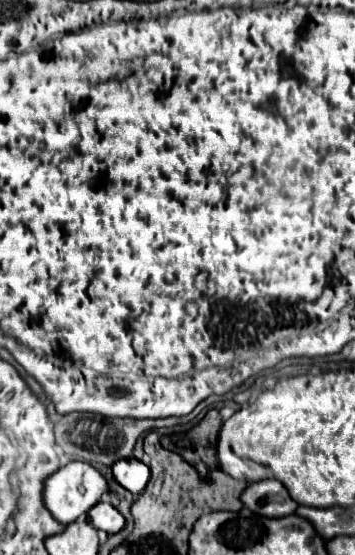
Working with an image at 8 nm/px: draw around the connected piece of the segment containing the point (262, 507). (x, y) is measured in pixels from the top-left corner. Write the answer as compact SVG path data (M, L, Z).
M261 480L249 484L241 492L241 502L243 508L265 518L289 516L299 506L295 500L291 500L289 492L279 480Z

